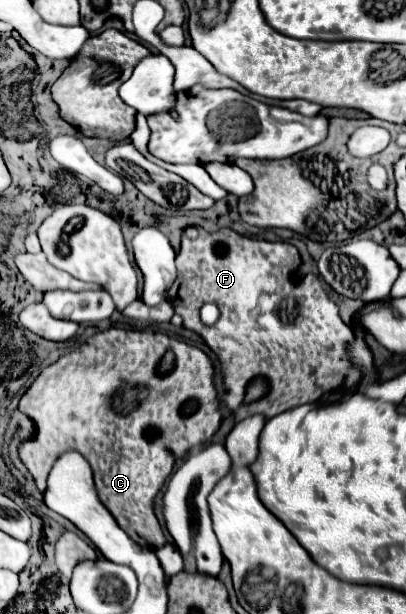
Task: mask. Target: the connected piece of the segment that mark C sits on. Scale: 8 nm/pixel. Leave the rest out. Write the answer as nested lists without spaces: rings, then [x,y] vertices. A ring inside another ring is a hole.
[[[109,328],[97,332],[87,338],[87,342],[83,342],[79,348],[71,350],[69,354],[47,366],[23,394],[19,410],[35,424],[33,438],[21,442],[19,446],[19,458],[31,472],[39,492],[47,488],[47,476],[53,462],[65,450],[77,450],[89,460],[93,472],[97,474],[97,494],[101,504],[137,544],[155,550],[167,544],[165,532],[155,516],[155,496],[161,492],[165,480],[173,472],[175,462],[183,458],[193,446],[209,442],[221,424],[217,392],[213,388],[213,366],[207,354],[185,342],[171,340],[163,332],[125,328]],[[169,348],[175,352],[173,368],[169,372],[161,372],[157,368]],[[169,388],[177,388],[177,400],[181,400],[181,396],[193,396],[193,400],[199,402],[197,410],[187,412],[187,422],[183,422],[181,408],[169,408]]]

